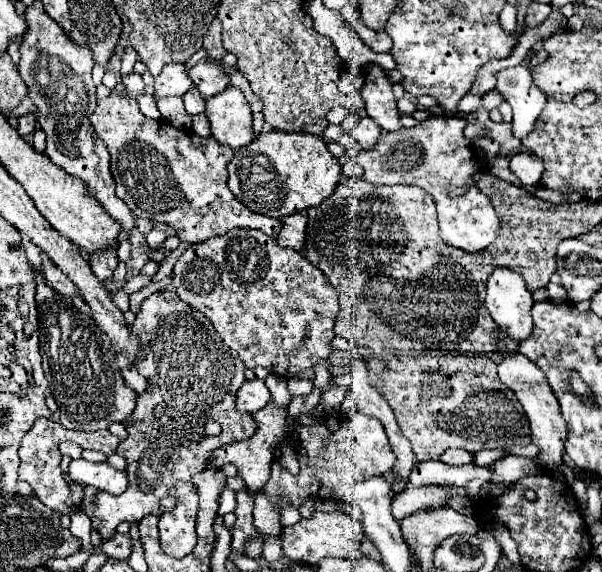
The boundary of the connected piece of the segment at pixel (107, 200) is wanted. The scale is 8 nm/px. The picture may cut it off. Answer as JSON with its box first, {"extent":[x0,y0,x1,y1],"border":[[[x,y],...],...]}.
{"extent":[18,1,136,235],"border":[[[34,1],[34,5],[26,7],[24,19],[30,31],[24,35],[20,45],[22,57],[18,71],[30,89],[34,105],[38,107],[38,123],[46,133],[46,155],[68,175],[86,181],[86,187],[102,203],[106,213],[124,227],[126,235],[130,235],[136,227],[134,217],[124,201],[120,201],[114,193],[110,155],[88,119],[96,107],[96,85],[90,77],[94,65],[92,51],[86,45],[78,45],[68,39],[64,29],[60,29],[60,25],[46,15],[40,1]]]}

